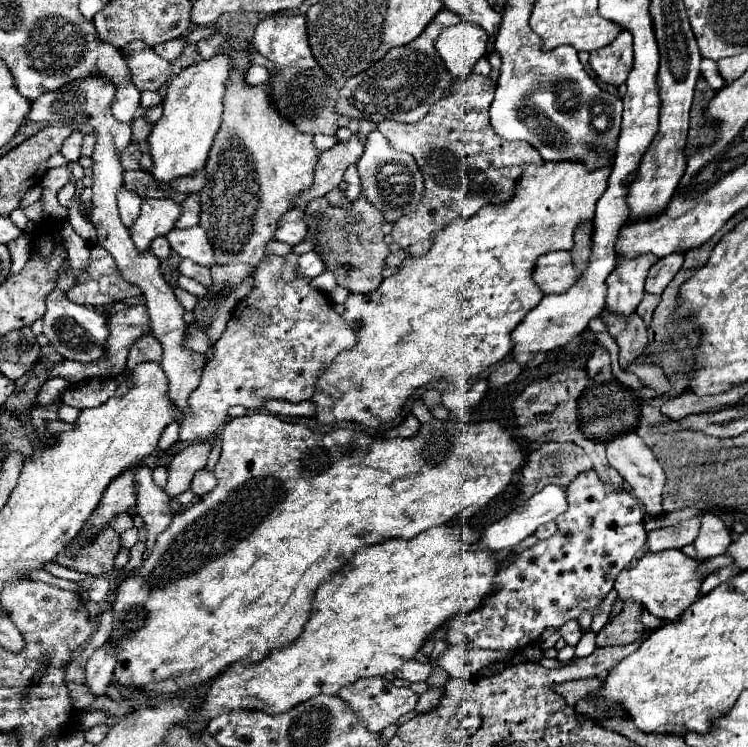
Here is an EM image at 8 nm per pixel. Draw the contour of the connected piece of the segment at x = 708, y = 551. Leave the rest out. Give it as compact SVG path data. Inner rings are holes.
M704 513L700 533L698 533L696 541L692 543L696 549L696 561L704 561L714 555L722 555L726 551L726 547L730 545L730 541L732 541L730 531L722 523L722 519L718 515Z

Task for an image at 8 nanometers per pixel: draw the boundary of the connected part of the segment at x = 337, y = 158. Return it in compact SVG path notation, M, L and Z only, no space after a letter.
M352 135L350 141L338 143L336 147L324 151L316 165L314 185L296 199L296 207L306 207L316 197L322 197L330 189L334 189L342 181L346 167L356 163L362 153L364 153L364 141L358 139L356 135Z

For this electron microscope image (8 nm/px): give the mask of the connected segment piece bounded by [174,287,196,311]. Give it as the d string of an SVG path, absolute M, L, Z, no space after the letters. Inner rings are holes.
M174 289L174 293L176 293L176 299L182 303L182 307L184 309L188 309L188 311L192 311L194 309L194 305L196 305L196 297L194 295L190 295L188 291L184 291L184 289Z

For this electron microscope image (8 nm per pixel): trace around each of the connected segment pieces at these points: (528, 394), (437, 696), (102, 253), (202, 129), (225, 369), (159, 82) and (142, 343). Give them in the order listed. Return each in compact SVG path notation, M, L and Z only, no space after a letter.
M568 367L556 375L552 375L550 379L542 379L536 381L532 385L528 385L514 403L514 413L516 413L516 421L522 429L522 435L530 441L572 441L576 445L580 445L586 455L592 459L594 463L594 471L598 473L598 477L602 477L602 481L606 481L608 485L614 485L618 489L624 489L624 481L618 475L618 471L606 461L606 453L604 453L604 445L586 439L580 429L578 429L578 415L576 415L576 401L582 395L584 387L588 385L588 377L586 377L586 369L584 367Z
M428 687L428 691L420 695L418 705L416 705L416 711L418 713L426 713L426 711L436 709L436 705L442 699L442 693L444 693L444 687Z
M100 245L90 247L90 259L84 275L86 281L76 281L74 287L66 293L68 299L78 305L102 307L142 295L136 285L130 285L120 277L114 261L110 261L110 253Z
M214 55L210 59L200 59L198 63L182 69L168 85L164 97L164 113L150 133L150 153L154 159L152 177L160 183L172 183L176 177L192 175L206 165L208 151L222 123L224 111L224 91L226 81L234 65L230 65L228 55Z
M288 253L288 255L282 255L282 257L270 255L270 257L264 257L264 259L258 263L258 267L254 269L254 275L252 275L252 277L254 277L252 291L236 305L236 309L234 309L234 313L232 313L228 325L226 325L226 331L224 331L222 337L212 345L212 359L206 361L206 365L204 365L202 381L200 381L198 389L188 397L190 411L184 415L184 421L182 421L182 425L180 425L180 441L186 441L186 443L190 443L190 441L202 441L202 439L208 439L208 435L214 435L214 433L226 423L226 419L228 419L228 409L230 409L232 405L242 405L242 407L246 407L246 409L262 409L264 403L270 401L270 399L282 399L282 401L290 401L290 403L308 401L308 399L314 395L314 385L316 385L316 381L318 381L318 377L320 377L320 371L324 371L324 369L334 361L334 357L336 357L338 353L352 349L354 343L358 341L358 339L356 339L356 333L350 329L350 325L344 321L344 317L334 311L334 305L332 305L328 293L324 293L324 291L312 287L312 279L310 279L310 277L298 275L298 257L300 257L300 255L296 255L296 253Z
M142 41L128 43L122 49L122 55L126 57L132 81L138 91L158 91L172 75L172 63L156 55L154 49Z
M144 333L132 347L130 347L130 355L128 355L128 371L134 369L136 363L142 361L160 361L162 359L162 347L158 343L158 339L152 333Z

